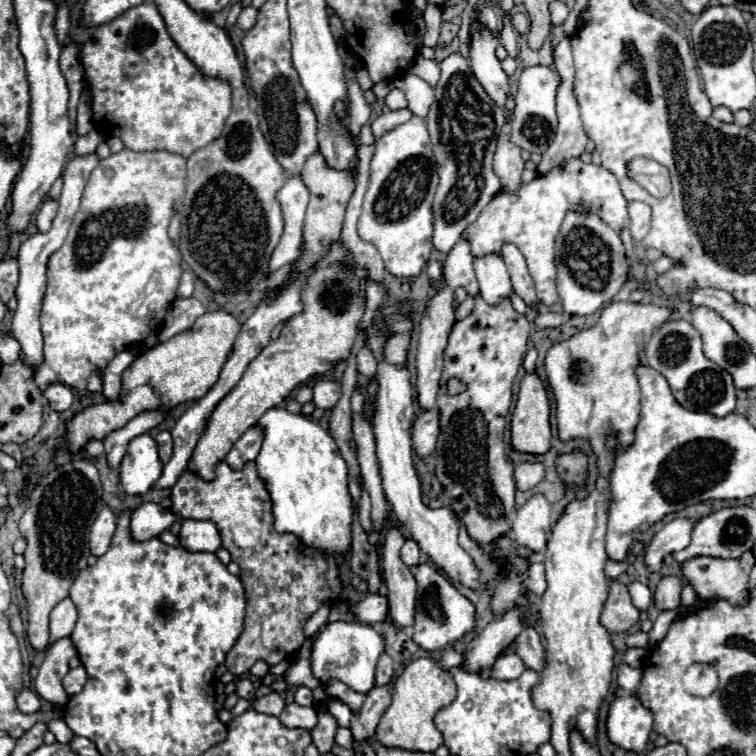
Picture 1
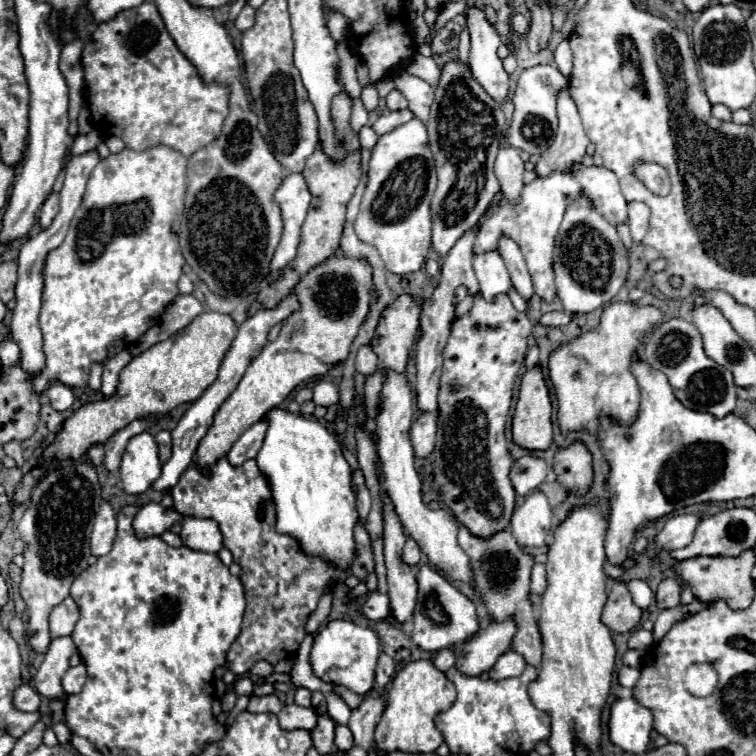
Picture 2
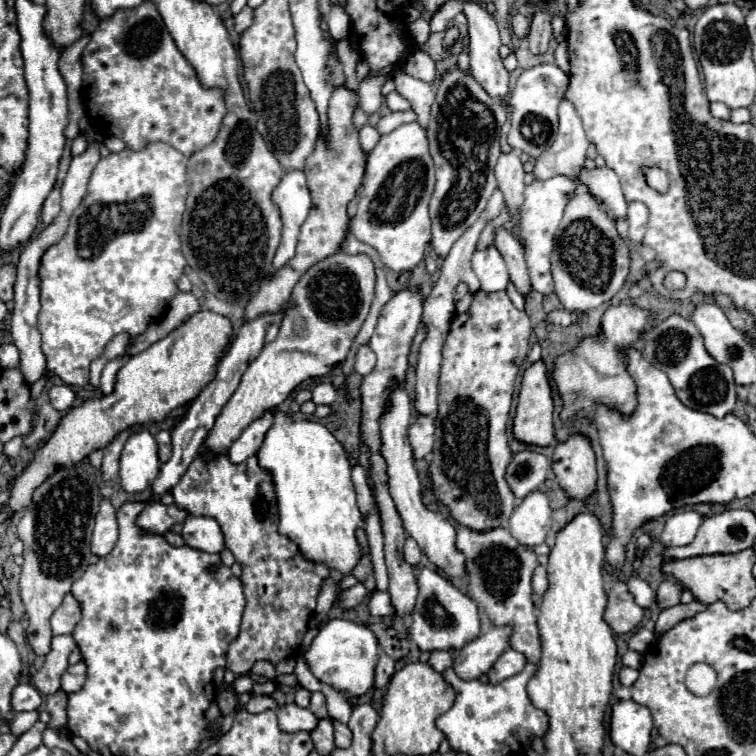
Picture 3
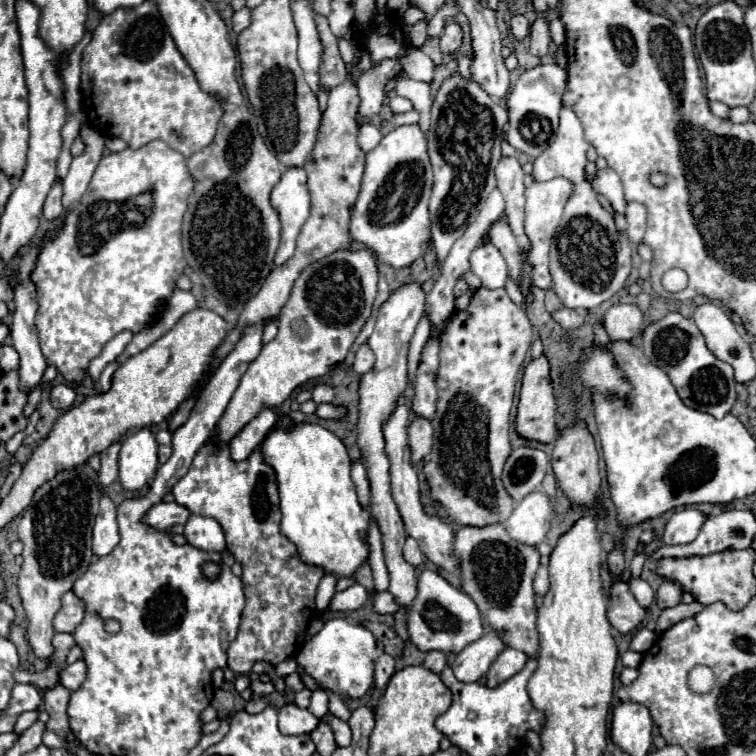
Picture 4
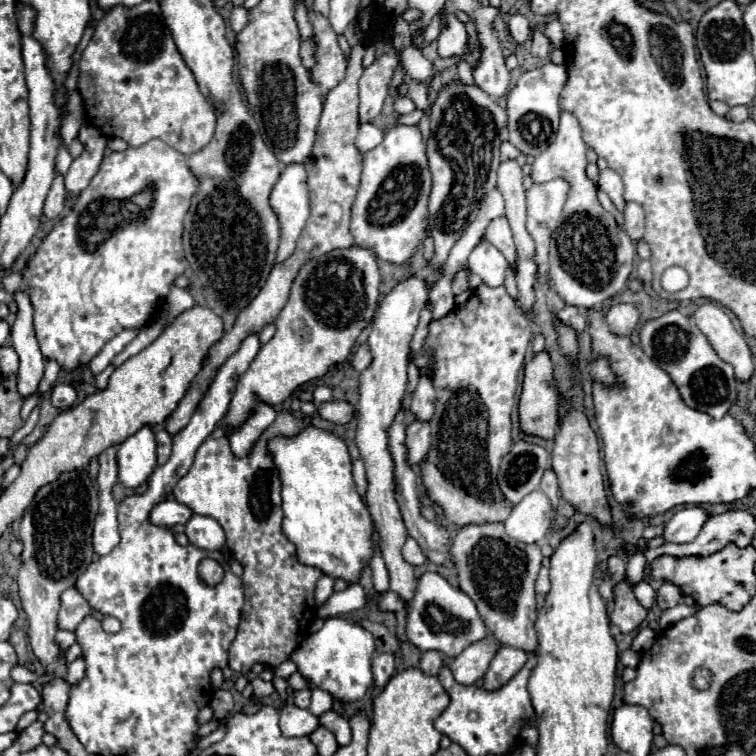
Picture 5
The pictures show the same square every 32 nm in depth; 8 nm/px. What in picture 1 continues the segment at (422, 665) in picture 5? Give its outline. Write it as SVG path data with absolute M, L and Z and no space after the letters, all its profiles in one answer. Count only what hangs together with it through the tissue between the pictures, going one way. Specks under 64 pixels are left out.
M446 648L446 650L442 652L442 656L438 658L438 664L440 664L440 668L450 670L450 668L454 668L454 666L460 666L462 660L464 660L464 656L462 656L460 652L456 652L454 648Z

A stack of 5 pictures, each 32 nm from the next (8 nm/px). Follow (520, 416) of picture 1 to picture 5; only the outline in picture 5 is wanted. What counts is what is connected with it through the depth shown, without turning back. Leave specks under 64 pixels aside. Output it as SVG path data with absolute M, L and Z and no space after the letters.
M542 350L526 364L526 376L524 376L524 386L520 396L520 428L534 436L554 438L558 430L558 406L560 406L560 398L556 390L552 360L550 360L550 354Z

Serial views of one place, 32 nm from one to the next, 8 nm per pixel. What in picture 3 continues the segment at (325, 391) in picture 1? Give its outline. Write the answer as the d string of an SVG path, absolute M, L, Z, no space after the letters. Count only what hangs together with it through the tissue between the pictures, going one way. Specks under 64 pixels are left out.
M328 382L324 384L318 384L314 388L314 398L312 398L316 404L332 404L336 400L336 388Z

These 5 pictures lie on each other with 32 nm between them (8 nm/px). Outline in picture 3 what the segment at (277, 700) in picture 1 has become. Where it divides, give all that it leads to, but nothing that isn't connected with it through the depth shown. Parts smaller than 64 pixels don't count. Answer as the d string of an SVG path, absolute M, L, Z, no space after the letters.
M252 696L250 698L250 702L246 704L246 710L248 712L252 712L252 714L256 714L256 712L264 712L266 708L272 708L272 710L276 710L278 708L278 704L270 698L270 696Z

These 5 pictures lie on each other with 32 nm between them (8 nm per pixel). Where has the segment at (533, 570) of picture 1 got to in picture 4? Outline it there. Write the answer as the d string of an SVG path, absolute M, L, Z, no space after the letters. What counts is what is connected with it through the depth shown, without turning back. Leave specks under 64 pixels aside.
M540 566L540 570L536 572L536 580L534 580L534 590L536 594L544 596L550 588L550 582L548 582L548 568L546 566Z

